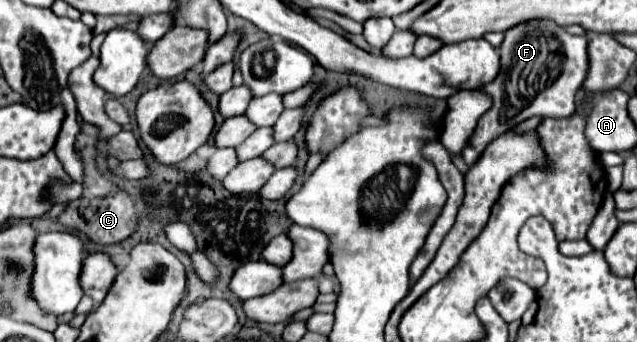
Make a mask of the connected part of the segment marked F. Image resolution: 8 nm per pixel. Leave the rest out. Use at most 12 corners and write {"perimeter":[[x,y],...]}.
{"perimeter":[[554,21],[508,29],[490,113],[462,151],[534,115],[572,117],[588,39]]}

